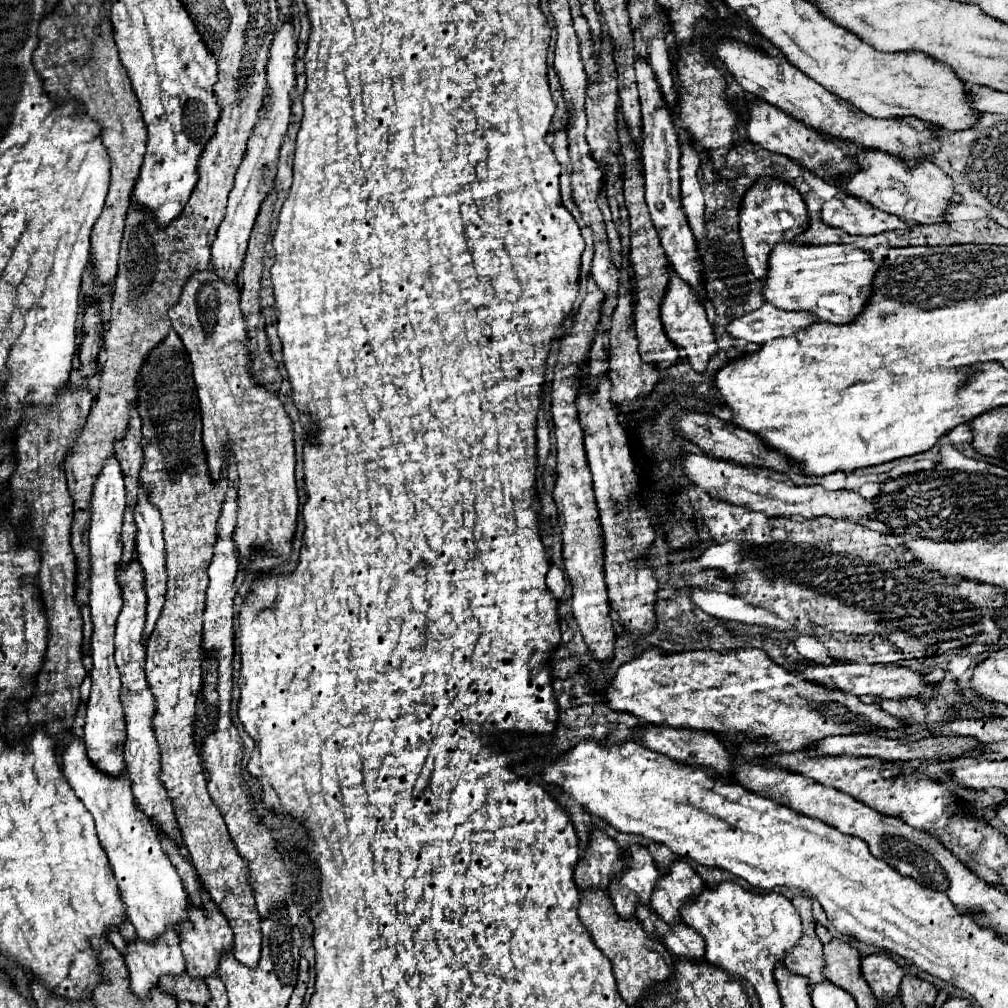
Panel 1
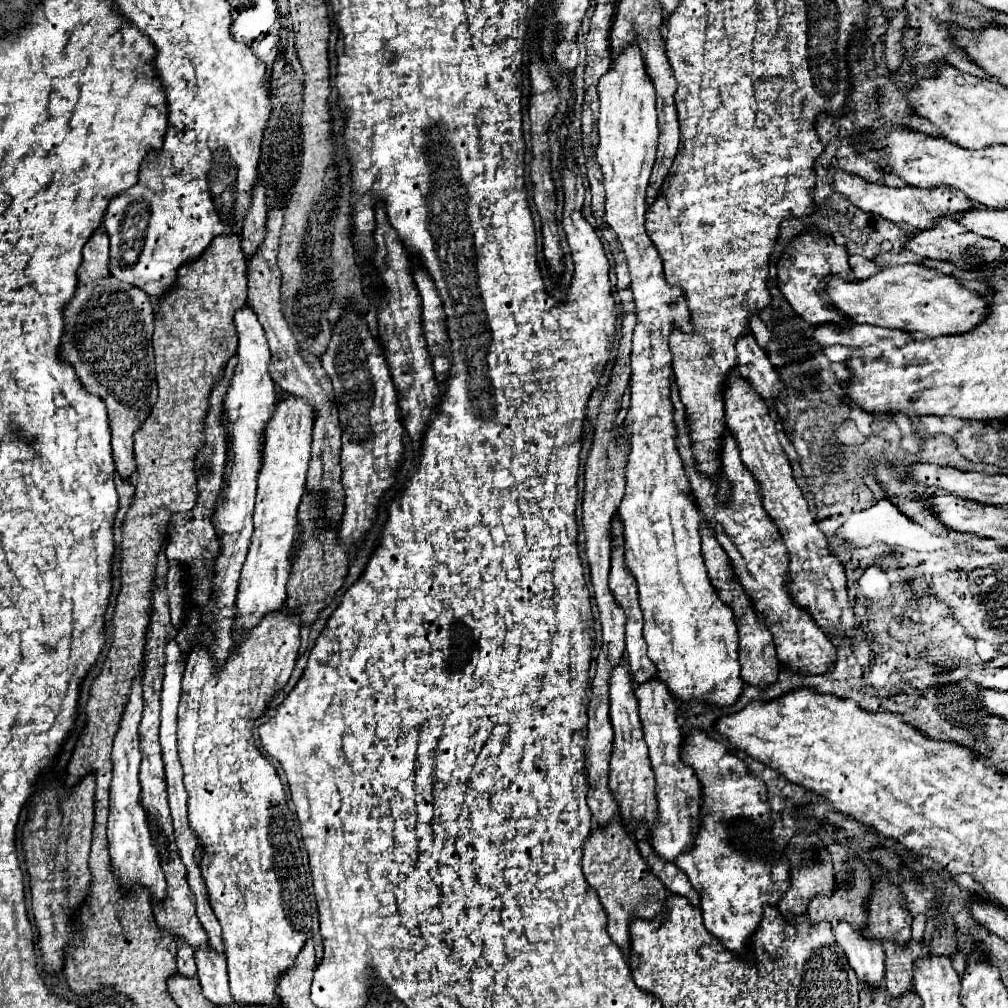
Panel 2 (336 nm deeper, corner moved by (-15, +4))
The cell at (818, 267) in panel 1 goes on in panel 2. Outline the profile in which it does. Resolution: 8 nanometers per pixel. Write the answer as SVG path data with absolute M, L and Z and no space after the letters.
M920 264L888 266L876 276L856 282L846 282L838 276L832 276L828 282L828 296L836 308L852 318L852 322L898 328L904 332L922 332L928 338L970 332L988 316L986 298L968 290L954 276L946 276Z

